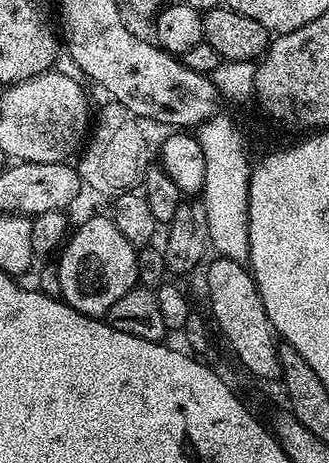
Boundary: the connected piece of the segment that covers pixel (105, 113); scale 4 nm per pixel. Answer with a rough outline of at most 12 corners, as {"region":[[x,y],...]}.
{"region":[[108,100],[76,167],[115,198],[143,185],[152,159],[143,119]]}

